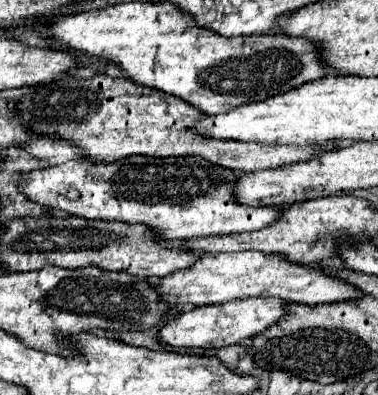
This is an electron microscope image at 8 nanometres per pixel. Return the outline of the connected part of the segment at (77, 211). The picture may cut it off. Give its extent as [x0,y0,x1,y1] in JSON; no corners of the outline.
[17,156,279,242]

